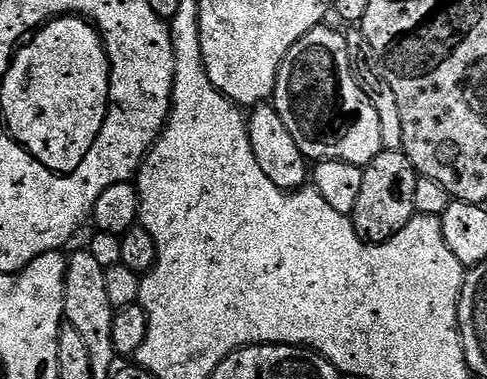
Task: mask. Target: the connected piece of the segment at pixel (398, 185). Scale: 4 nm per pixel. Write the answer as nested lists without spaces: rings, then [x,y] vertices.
[[[383,149],[364,169],[364,185],[352,216],[356,233],[368,243],[387,243],[416,212],[416,185],[420,176],[401,150]]]

